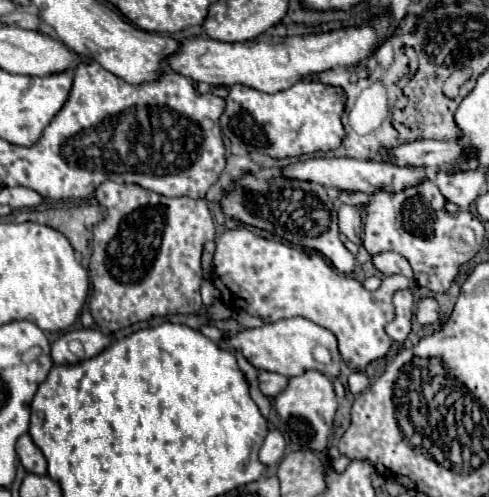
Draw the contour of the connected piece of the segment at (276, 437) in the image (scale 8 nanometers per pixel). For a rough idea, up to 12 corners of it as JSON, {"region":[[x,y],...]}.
{"region":[[270,428],[260,462],[266,466],[282,460],[286,448],[284,436]]}

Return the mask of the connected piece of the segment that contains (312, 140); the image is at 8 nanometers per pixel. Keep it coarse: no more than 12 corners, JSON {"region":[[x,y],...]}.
{"region":[[232,86],[222,134],[270,158],[336,150],[346,98]]}

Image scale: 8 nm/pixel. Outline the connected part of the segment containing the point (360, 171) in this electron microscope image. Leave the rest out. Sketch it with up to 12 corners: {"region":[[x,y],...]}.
{"region":[[354,158],[288,164],[282,176],[346,192],[402,190],[424,168]]}

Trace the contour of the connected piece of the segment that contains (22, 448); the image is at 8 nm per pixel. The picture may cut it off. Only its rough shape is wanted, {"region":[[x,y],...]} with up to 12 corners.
{"region":[[30,434],[20,436],[16,452],[22,466],[46,474],[46,458]]}

